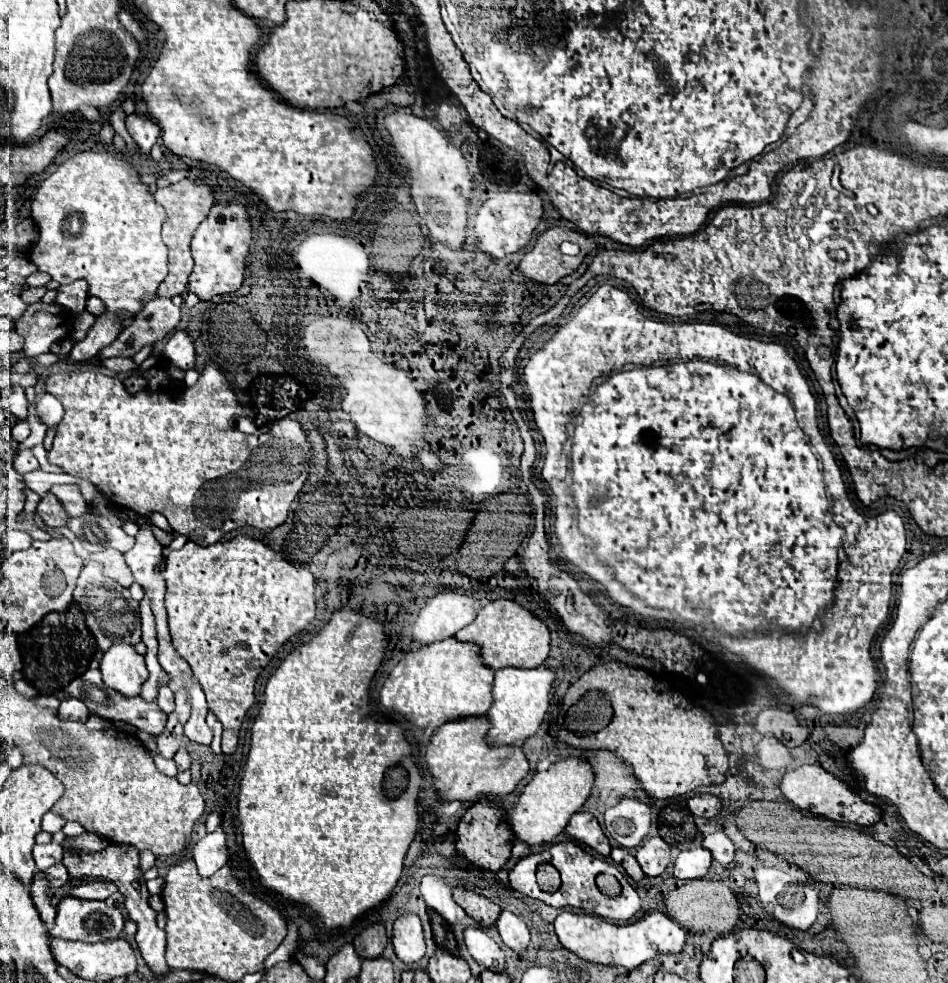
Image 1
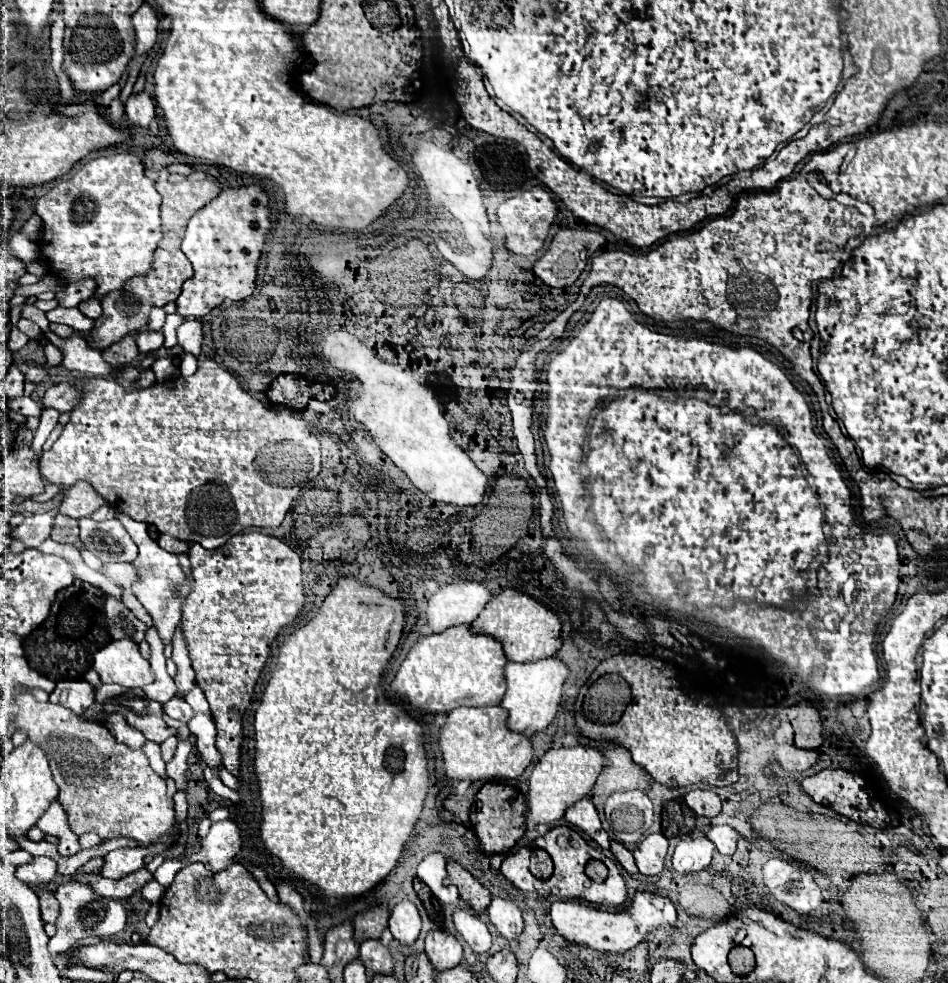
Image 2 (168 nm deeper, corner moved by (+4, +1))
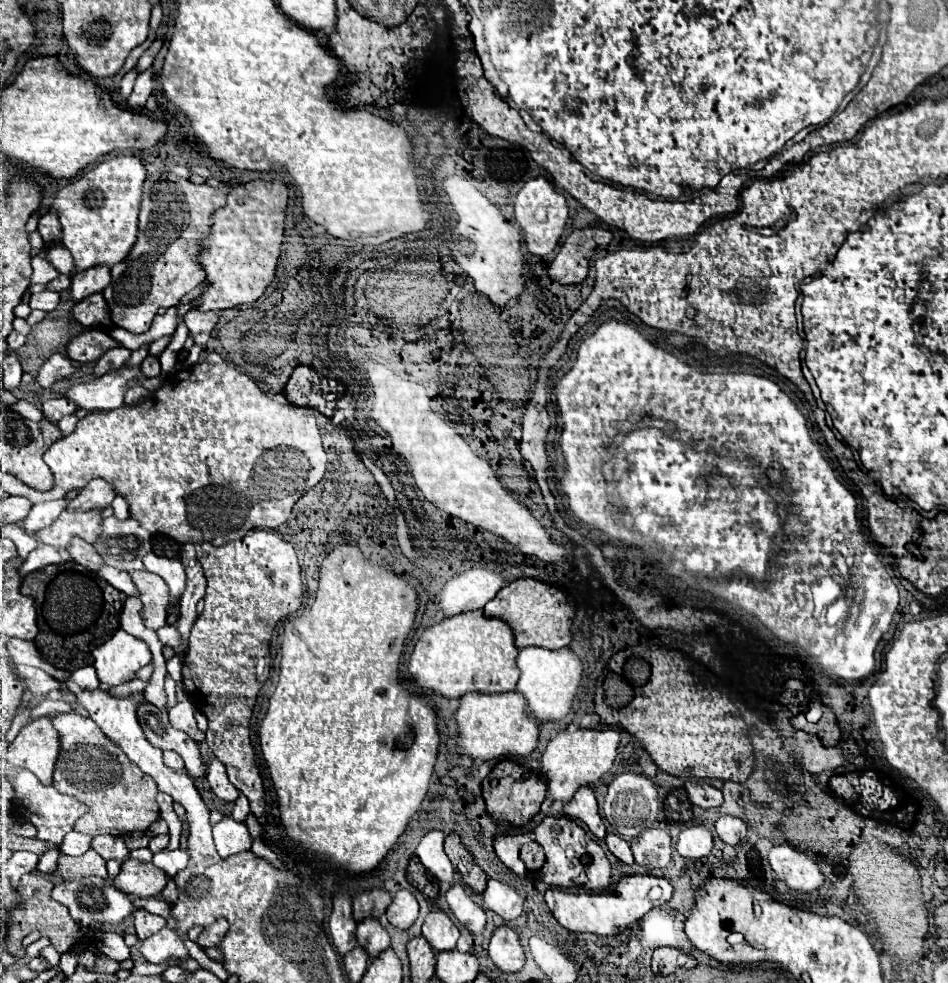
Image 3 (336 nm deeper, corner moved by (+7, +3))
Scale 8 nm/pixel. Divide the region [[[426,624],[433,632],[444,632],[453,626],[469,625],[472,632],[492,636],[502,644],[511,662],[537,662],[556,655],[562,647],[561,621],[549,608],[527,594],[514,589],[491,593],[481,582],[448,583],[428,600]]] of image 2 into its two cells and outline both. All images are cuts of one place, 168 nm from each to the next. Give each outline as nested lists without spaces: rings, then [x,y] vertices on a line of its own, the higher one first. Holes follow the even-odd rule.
[[[481,582],[448,583],[428,600],[426,624],[433,632],[444,632],[453,626],[469,625],[478,618],[493,593]]]
[[[502,589],[495,593],[469,626],[472,632],[486,634],[498,640],[506,659],[511,662],[537,662],[555,656],[562,647],[560,619],[531,596],[514,589]]]

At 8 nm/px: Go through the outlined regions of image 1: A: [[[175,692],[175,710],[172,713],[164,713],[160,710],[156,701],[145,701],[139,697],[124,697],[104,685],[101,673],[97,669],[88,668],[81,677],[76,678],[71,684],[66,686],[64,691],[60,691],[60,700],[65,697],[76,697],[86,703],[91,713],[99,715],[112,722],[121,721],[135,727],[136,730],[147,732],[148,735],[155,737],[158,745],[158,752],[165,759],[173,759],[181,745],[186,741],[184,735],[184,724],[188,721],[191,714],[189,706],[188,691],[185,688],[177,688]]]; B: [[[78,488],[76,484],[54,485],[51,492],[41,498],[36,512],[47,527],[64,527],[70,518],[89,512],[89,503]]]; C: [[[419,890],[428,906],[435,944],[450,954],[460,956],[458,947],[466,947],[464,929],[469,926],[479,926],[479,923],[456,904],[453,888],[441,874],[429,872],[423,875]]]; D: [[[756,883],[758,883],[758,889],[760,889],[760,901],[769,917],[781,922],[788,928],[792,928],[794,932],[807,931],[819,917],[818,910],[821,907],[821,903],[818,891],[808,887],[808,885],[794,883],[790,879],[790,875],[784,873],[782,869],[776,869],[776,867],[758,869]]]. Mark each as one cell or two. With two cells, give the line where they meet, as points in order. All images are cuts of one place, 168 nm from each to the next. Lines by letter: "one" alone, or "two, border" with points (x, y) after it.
A: two, border (167, 714), (163, 731), (155, 737)
B: two, border (50, 492), (58, 499), (70, 517)
C: one
D: one

